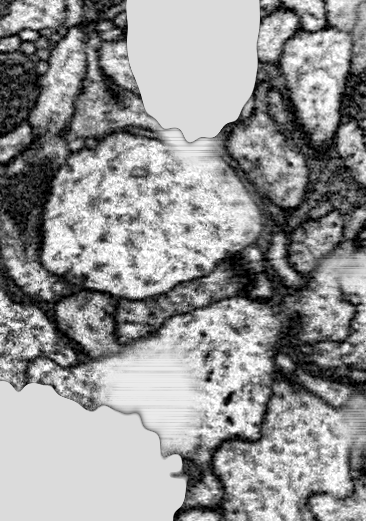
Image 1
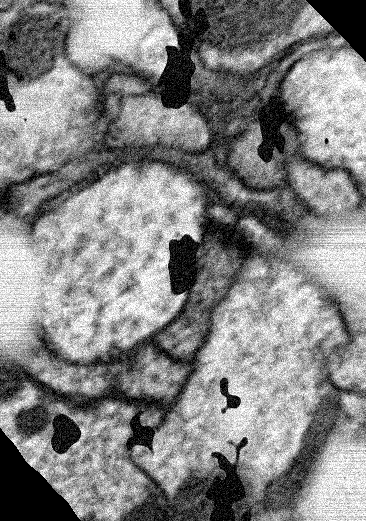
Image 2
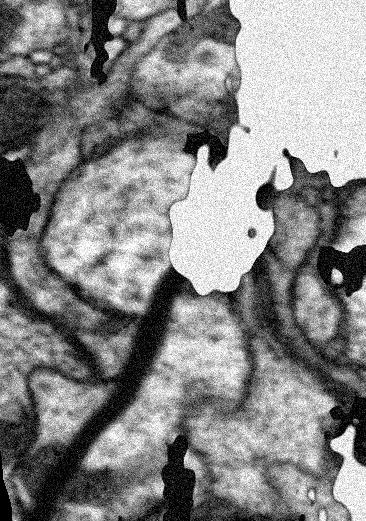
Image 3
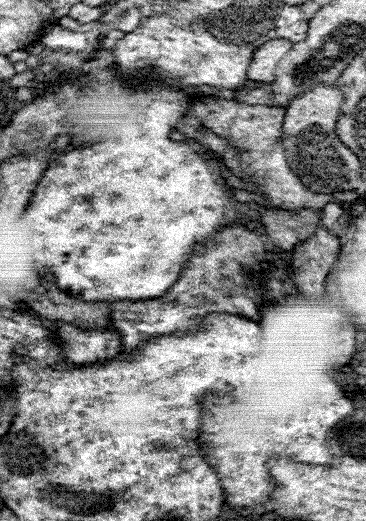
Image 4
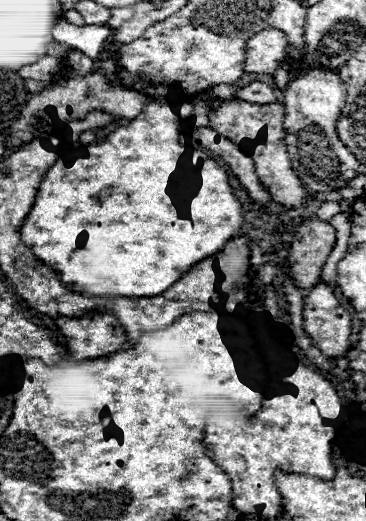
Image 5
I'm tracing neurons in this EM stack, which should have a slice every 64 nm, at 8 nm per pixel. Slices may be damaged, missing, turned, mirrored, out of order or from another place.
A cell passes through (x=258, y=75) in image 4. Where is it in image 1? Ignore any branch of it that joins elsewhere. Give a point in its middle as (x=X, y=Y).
(x=265, y=42)

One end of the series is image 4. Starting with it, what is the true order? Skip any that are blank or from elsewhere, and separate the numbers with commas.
4, 5, 3, 2, 1

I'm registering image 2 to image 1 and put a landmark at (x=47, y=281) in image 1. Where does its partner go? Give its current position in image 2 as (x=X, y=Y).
(x=91, y=371)

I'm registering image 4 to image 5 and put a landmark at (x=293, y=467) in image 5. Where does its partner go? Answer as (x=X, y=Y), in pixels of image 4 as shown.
(x=295, y=459)

